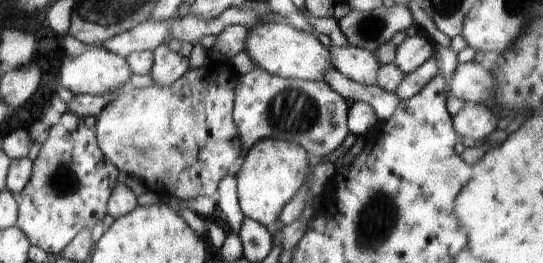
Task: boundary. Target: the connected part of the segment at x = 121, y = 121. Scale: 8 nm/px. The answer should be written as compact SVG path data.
M219 64L219 66L206 65L200 69L189 69L182 77L179 77L169 87L159 87L159 85L151 85L151 87L143 87L135 89L125 89L120 94L114 96L109 102L109 105L101 111L95 125L95 134L100 150L108 161L112 162L117 169L126 173L128 176L135 177L145 184L145 187L150 192L155 192L160 196L175 197L176 199L191 200L197 197L212 197L215 198L219 192L220 183L227 177L229 167L233 165L236 159L241 155L241 137L240 131L237 130L235 119L235 107L237 97L237 85L239 85L239 76L235 74L227 64Z

